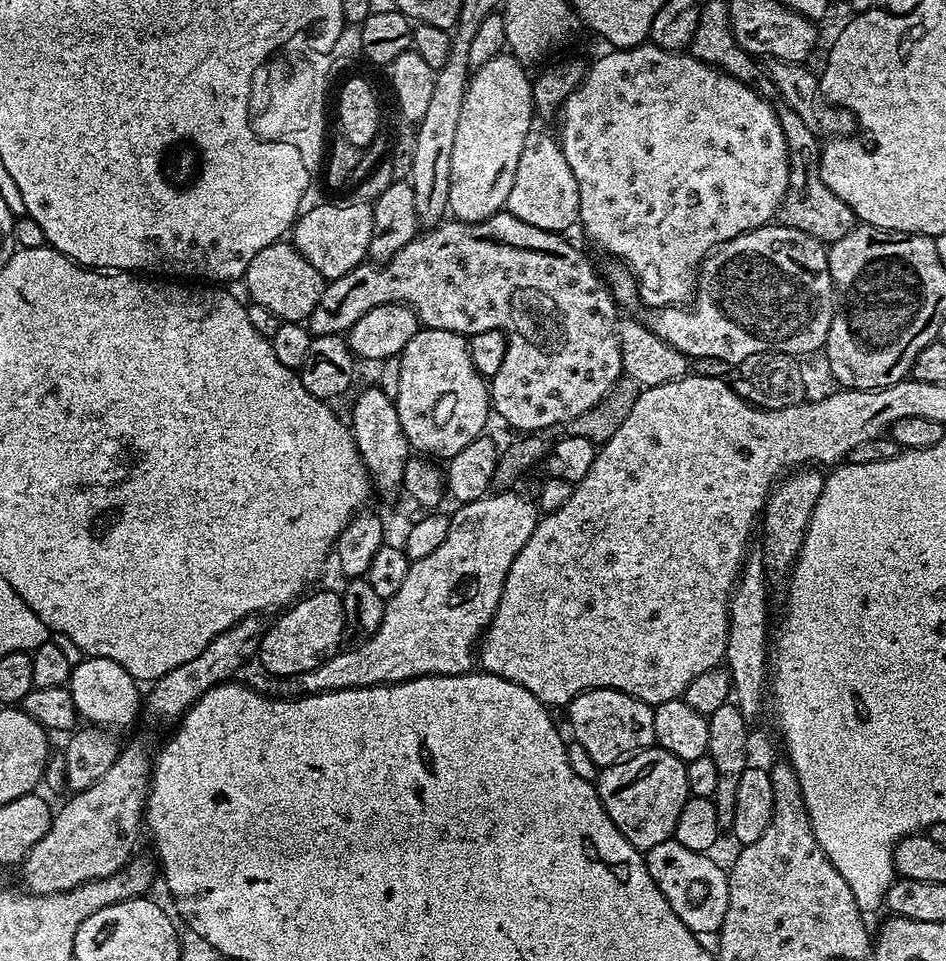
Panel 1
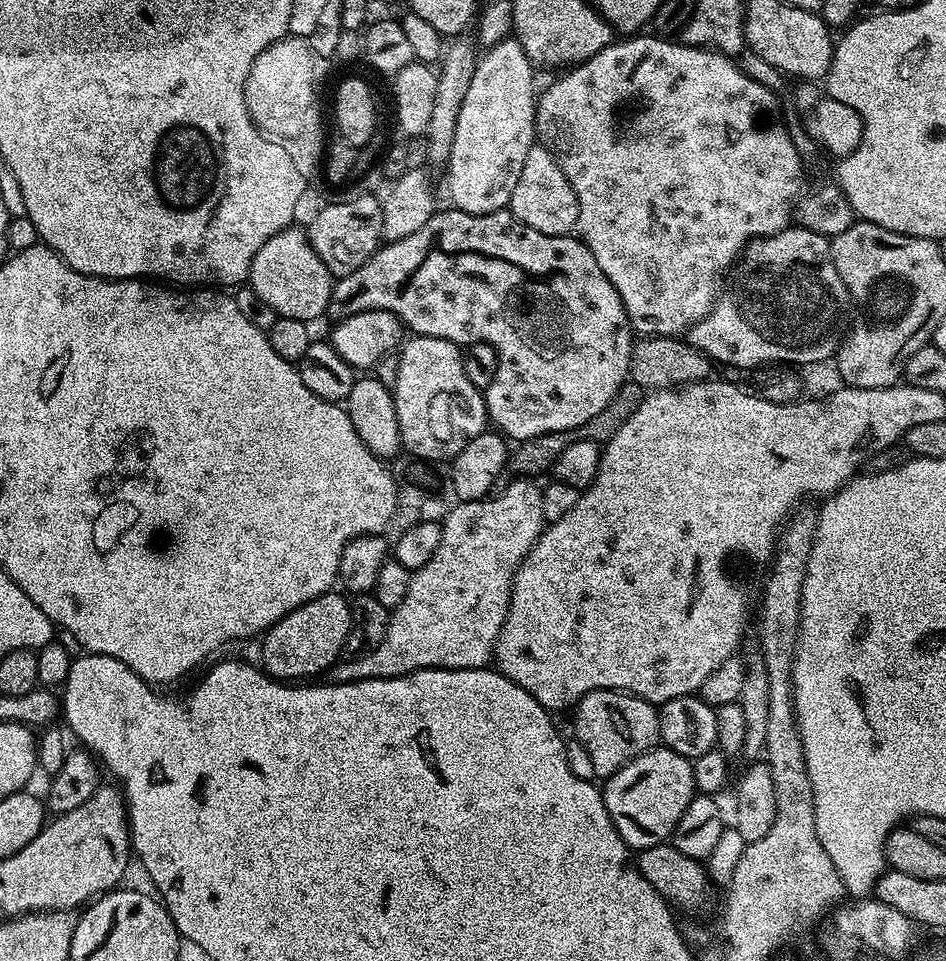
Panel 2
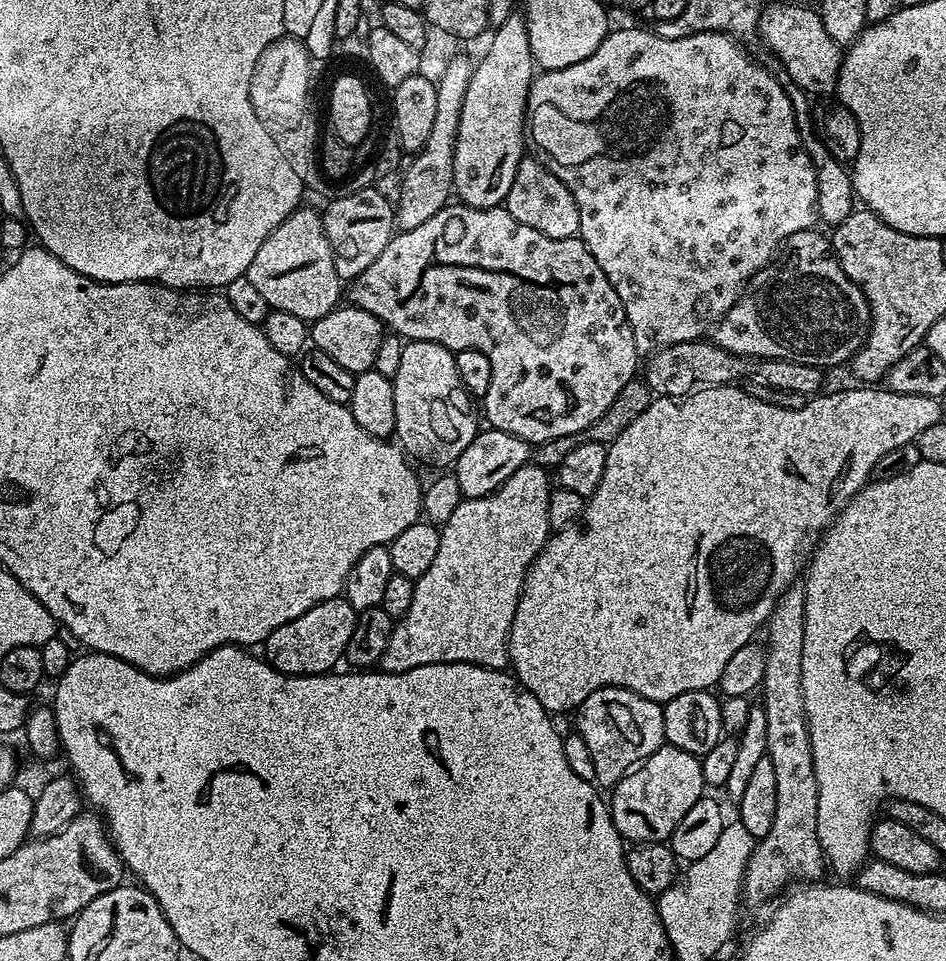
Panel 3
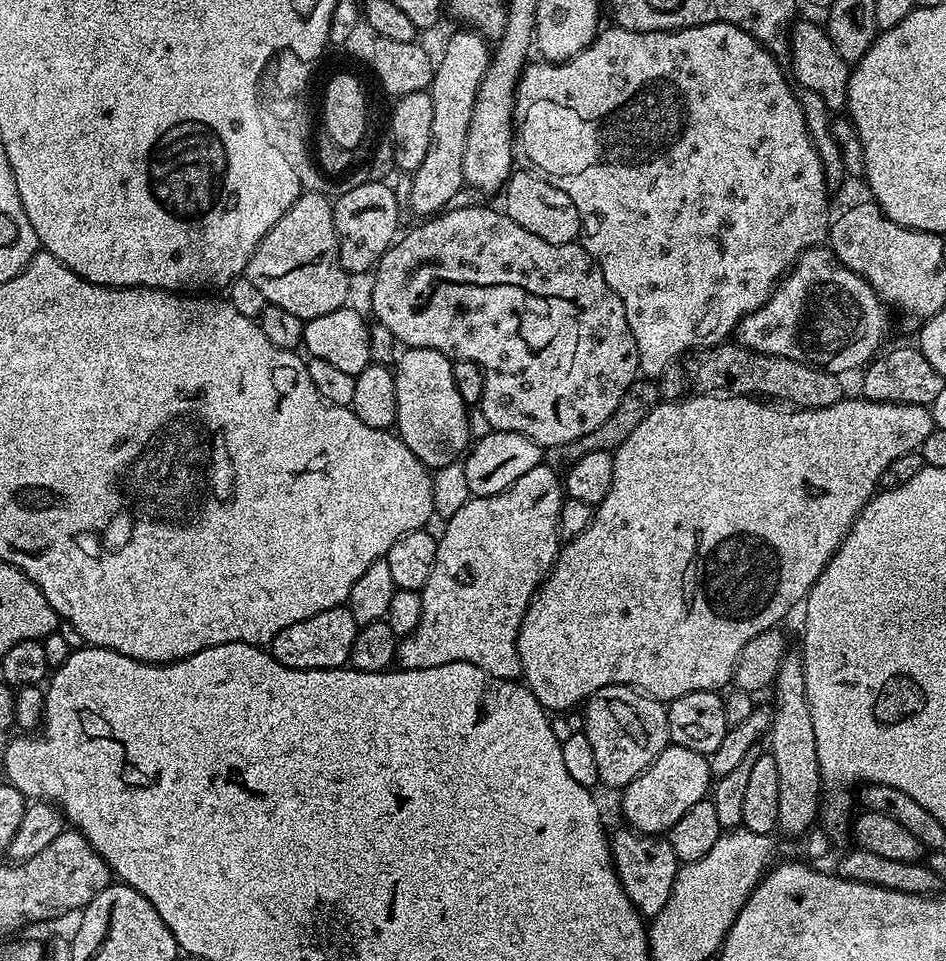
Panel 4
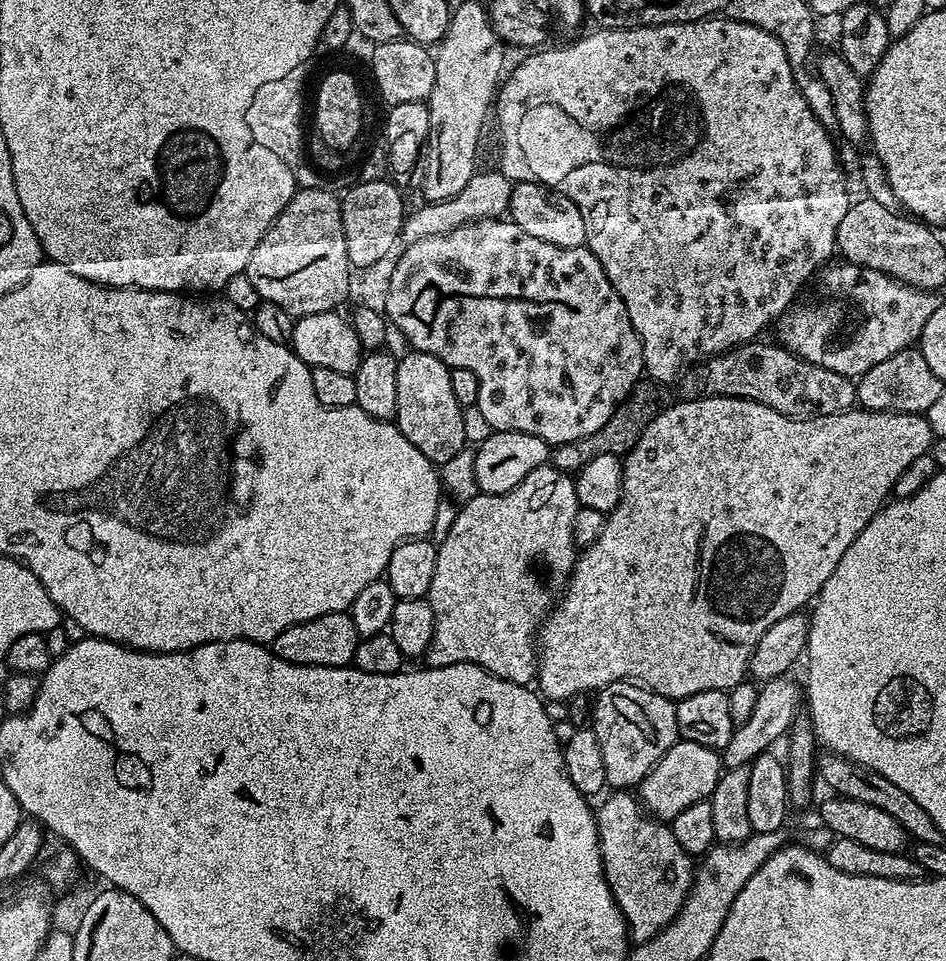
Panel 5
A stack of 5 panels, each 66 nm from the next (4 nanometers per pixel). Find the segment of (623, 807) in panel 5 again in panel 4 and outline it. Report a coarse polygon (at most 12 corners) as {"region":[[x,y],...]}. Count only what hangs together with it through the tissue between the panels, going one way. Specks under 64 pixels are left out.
{"region":[[627,826],[612,867],[641,916],[670,898],[678,861],[667,839]]}

